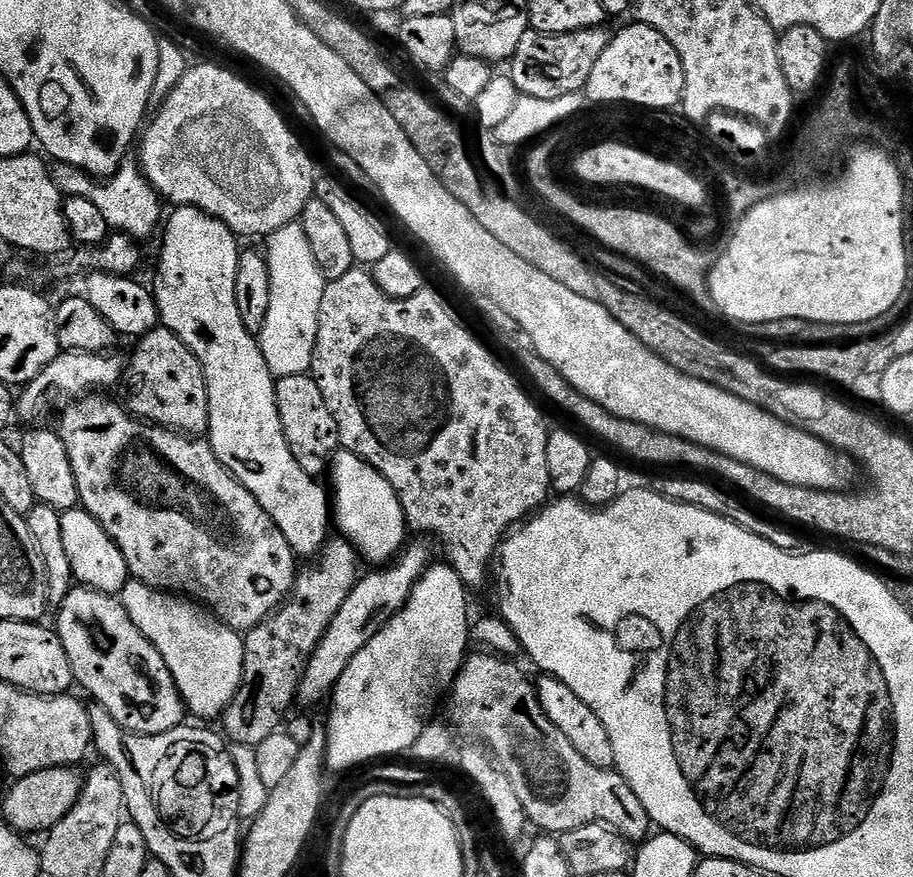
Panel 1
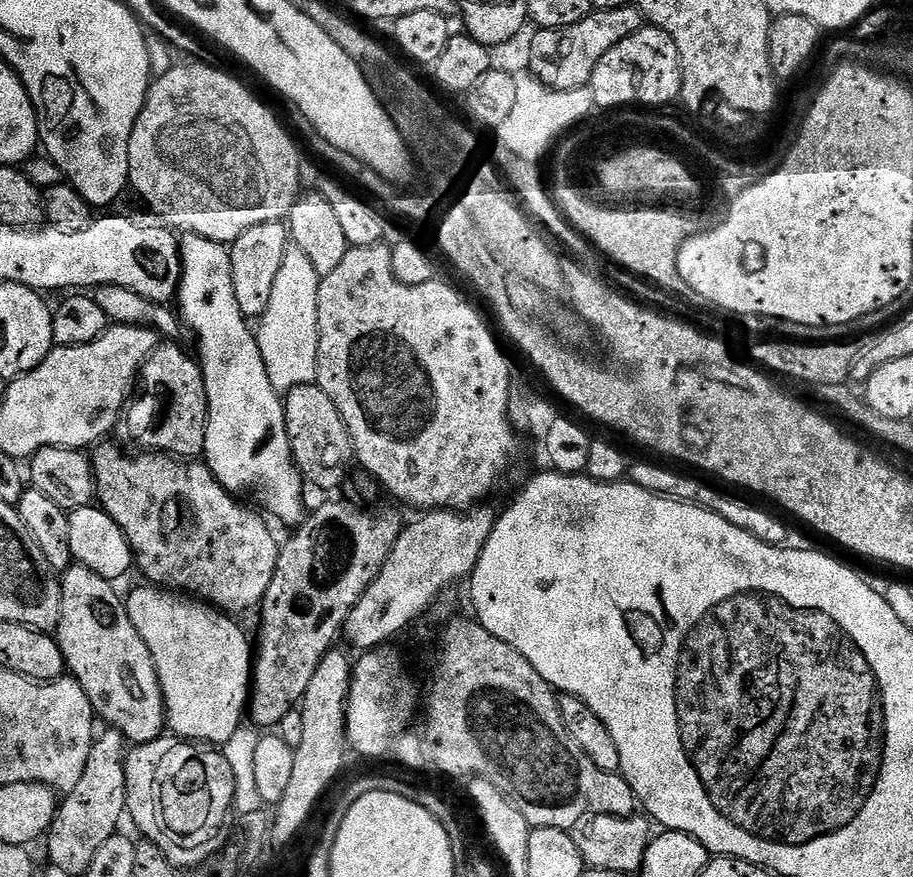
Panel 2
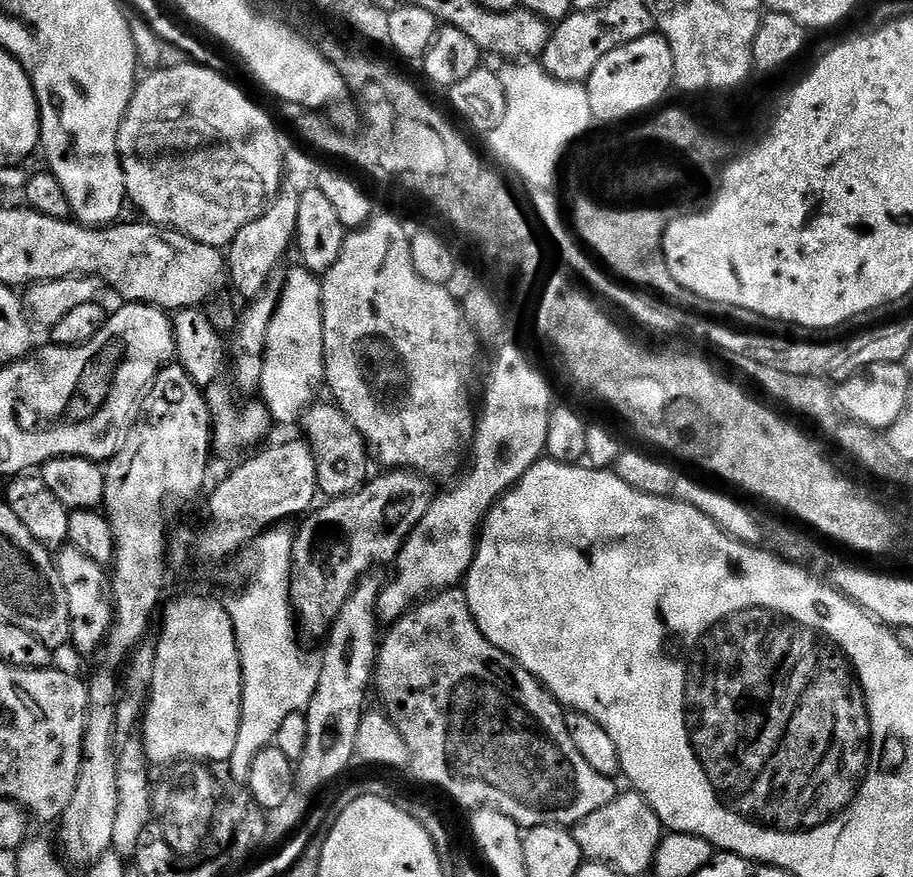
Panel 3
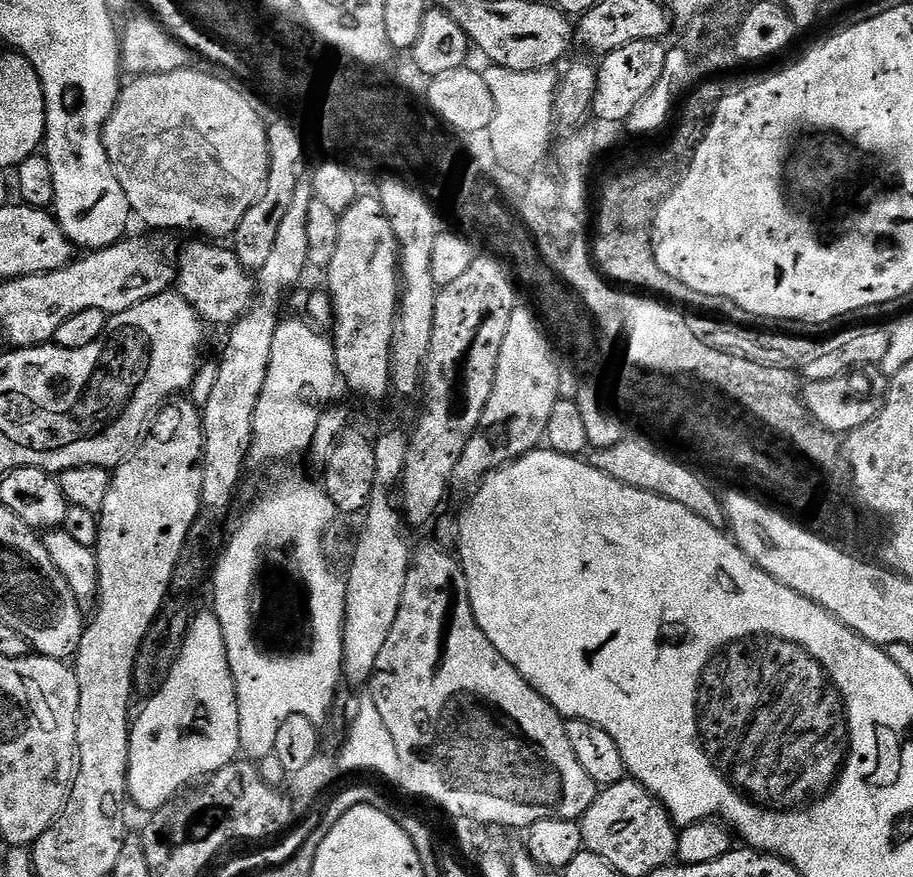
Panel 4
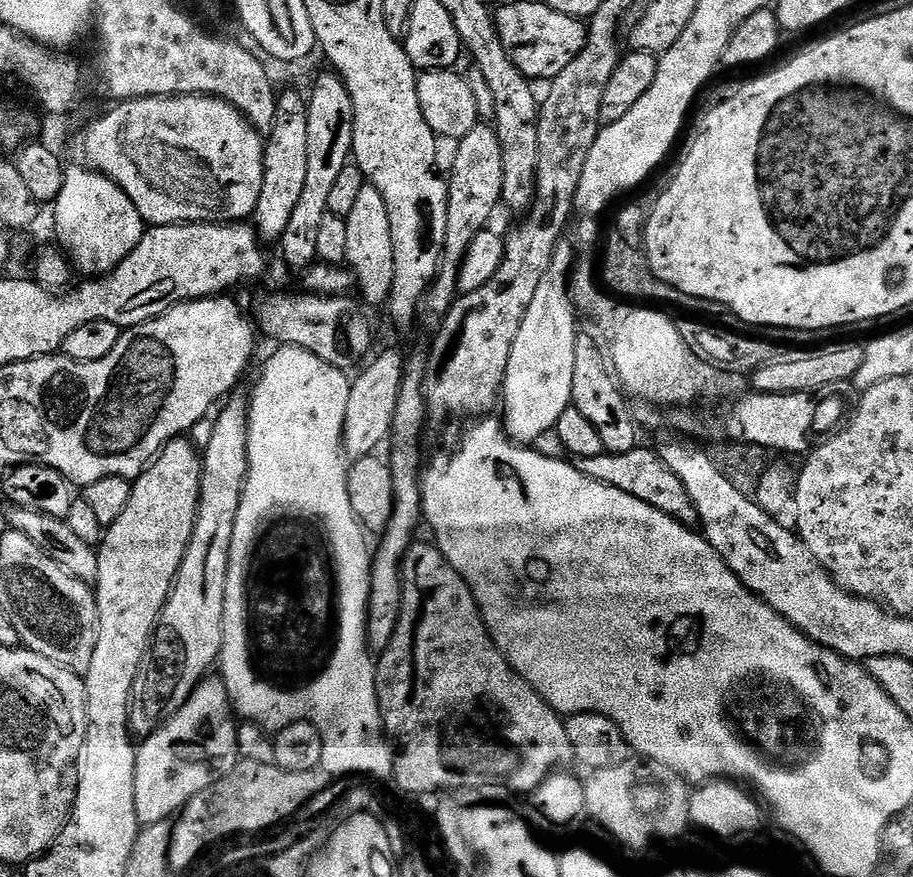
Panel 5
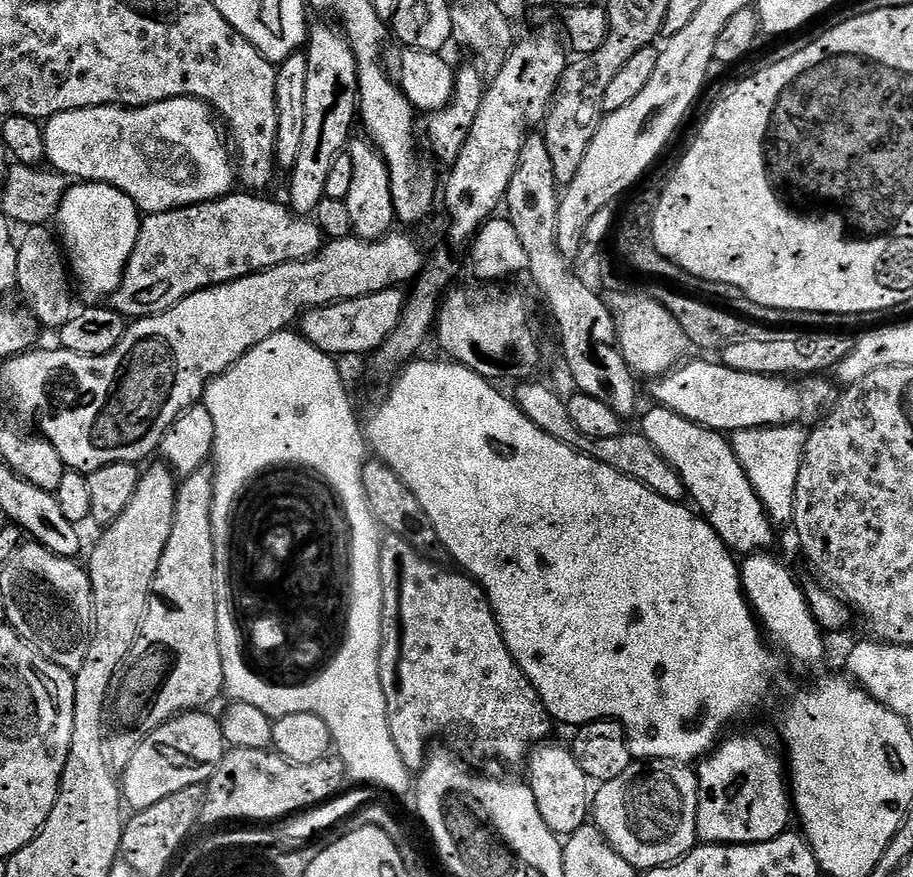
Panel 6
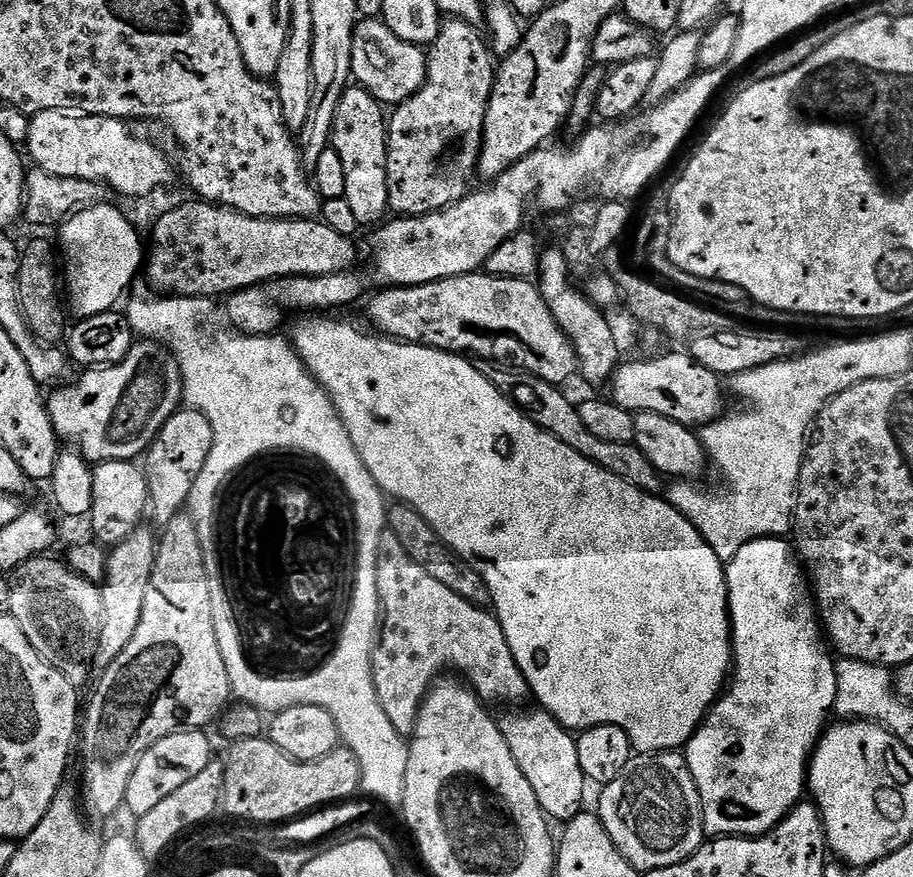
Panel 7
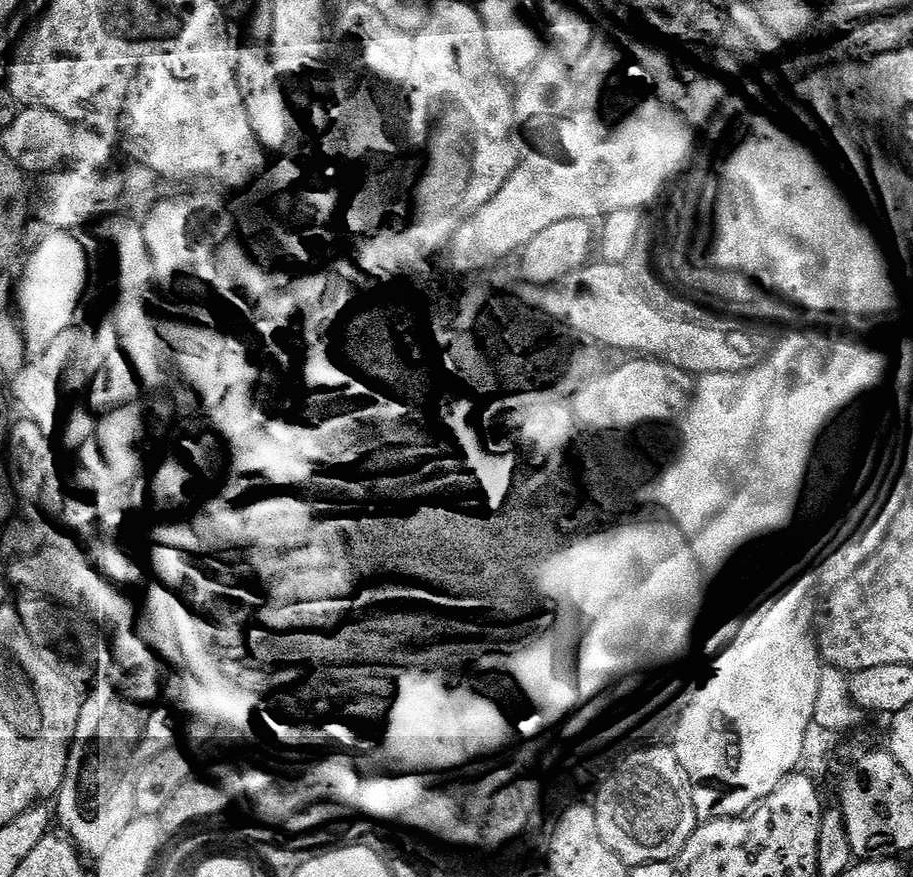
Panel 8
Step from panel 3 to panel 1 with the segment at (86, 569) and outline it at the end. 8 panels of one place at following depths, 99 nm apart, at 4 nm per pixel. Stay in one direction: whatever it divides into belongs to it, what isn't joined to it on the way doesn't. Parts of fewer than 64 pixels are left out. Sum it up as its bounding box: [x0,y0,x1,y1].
[54,586,185,736]

